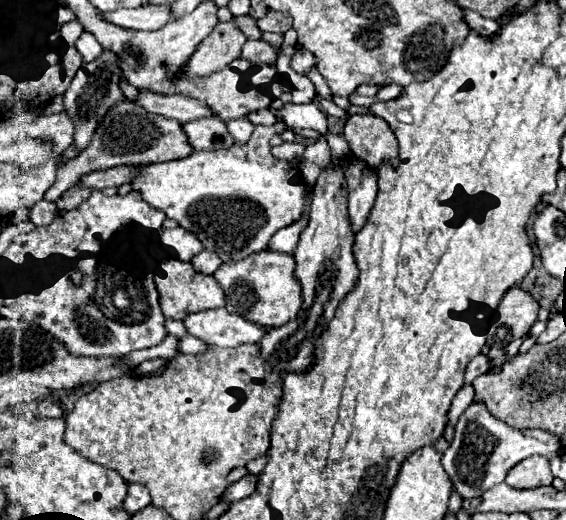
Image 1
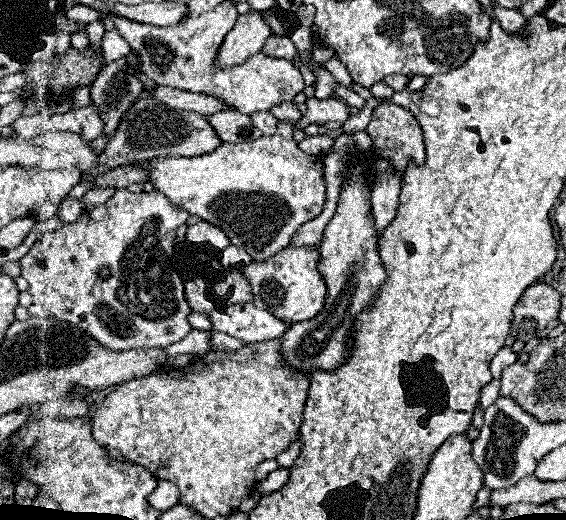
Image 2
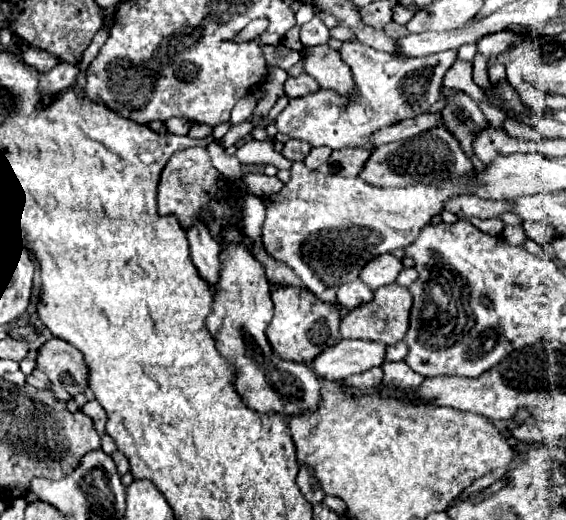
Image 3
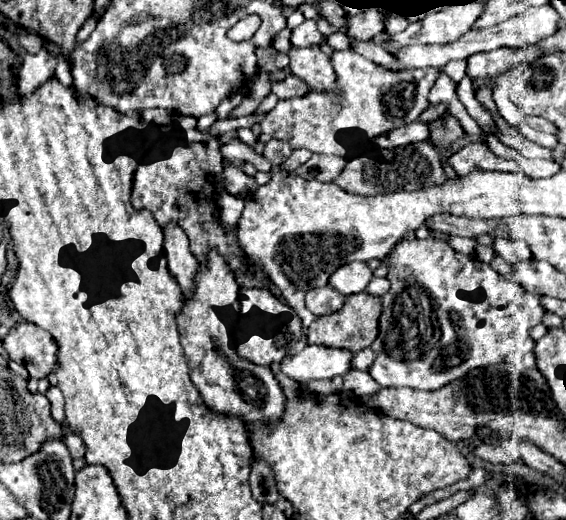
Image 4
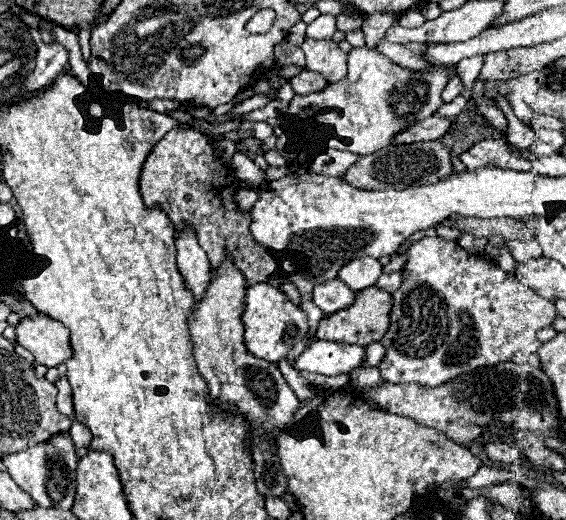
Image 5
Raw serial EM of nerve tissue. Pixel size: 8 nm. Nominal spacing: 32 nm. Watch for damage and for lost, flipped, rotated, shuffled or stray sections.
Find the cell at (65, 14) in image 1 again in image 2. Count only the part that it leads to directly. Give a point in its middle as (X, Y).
(81, 14)

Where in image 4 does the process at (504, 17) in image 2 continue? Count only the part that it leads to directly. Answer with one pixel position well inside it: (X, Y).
(37, 68)

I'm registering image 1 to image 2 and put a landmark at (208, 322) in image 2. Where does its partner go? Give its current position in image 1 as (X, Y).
(181, 327)

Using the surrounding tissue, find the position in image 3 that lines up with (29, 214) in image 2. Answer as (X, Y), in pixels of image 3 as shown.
(558, 236)

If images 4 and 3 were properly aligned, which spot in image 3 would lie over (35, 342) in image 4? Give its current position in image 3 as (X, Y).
(70, 360)

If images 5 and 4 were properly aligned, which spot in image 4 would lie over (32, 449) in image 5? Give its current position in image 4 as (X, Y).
(26, 462)

